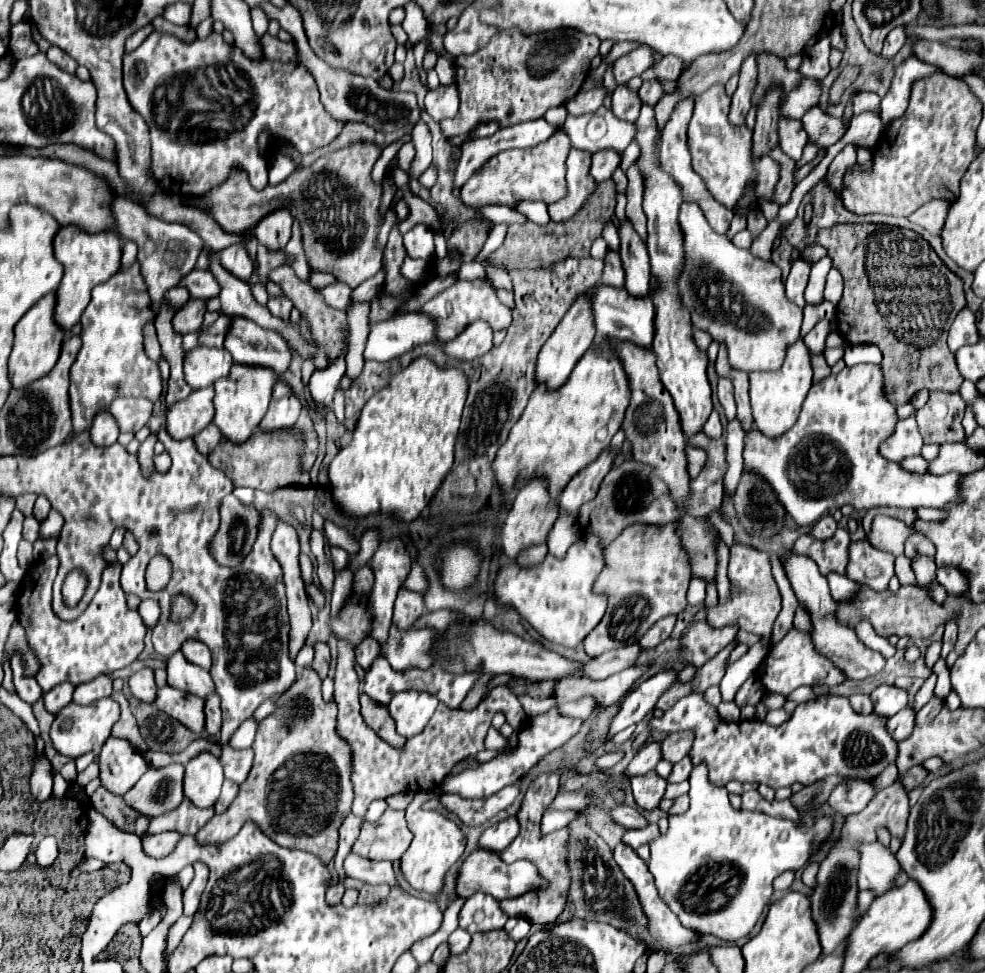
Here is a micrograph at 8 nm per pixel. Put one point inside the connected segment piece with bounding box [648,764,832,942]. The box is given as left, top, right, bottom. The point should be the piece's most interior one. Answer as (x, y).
(715, 866)

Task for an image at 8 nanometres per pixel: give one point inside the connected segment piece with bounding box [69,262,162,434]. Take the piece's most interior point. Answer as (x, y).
(111, 363)

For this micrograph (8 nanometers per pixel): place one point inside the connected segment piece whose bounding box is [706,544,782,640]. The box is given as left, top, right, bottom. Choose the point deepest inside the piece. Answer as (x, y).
(755, 603)

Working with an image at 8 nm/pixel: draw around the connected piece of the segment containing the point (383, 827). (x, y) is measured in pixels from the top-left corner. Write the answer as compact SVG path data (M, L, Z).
M386 808L378 822L362 822L362 832L354 842L352 852L370 860L400 860L410 846L412 832L406 826L404 810Z

